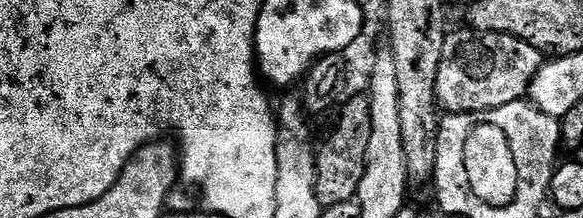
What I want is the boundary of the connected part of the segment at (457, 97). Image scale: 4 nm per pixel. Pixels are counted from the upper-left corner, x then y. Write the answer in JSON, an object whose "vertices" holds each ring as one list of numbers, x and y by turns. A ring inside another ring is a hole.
{"vertices":[[470,28,448,33,437,74,439,105,448,114,479,113,524,101,545,61,544,51,508,34,481,34]]}

